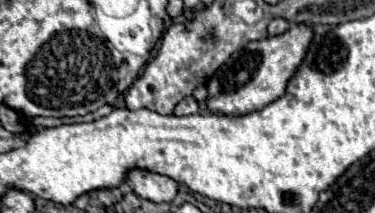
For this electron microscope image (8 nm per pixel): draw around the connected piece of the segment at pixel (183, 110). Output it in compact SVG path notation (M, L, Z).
M186 97L174 107L172 115L192 115L192 113L198 113L198 101L194 97Z

